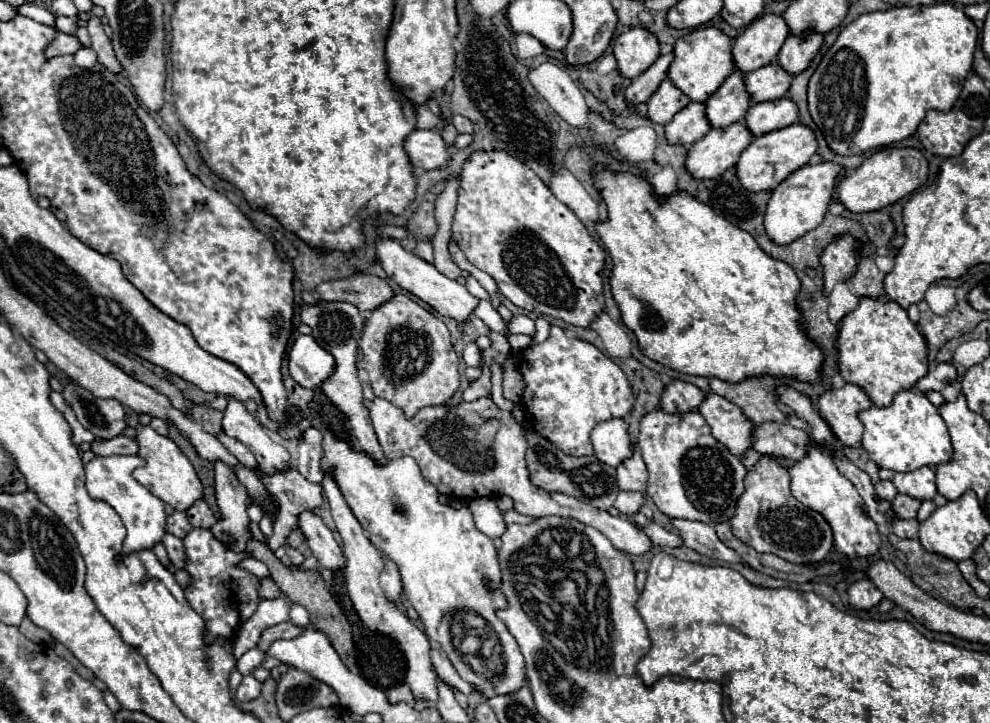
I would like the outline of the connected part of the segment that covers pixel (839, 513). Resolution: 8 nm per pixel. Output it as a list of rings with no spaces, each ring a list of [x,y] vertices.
[[[812,447],[810,453],[790,467],[792,477],[792,495],[804,503],[806,507],[818,511],[834,533],[834,549],[850,559],[856,557],[872,557],[880,549],[880,533],[876,523],[864,513],[864,499],[858,495],[852,481],[848,481],[842,473],[838,473],[834,461],[820,447]]]

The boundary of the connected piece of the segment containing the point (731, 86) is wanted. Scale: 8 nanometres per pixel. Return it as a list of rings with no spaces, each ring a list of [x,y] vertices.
[[[734,71],[706,101],[706,119],[712,127],[724,129],[732,123],[744,121],[748,107],[750,97],[744,89],[744,75],[740,71]]]

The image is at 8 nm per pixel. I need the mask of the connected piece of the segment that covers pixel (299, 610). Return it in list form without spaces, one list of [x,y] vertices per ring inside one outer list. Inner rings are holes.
[[[294,603],[292,609],[290,609],[290,621],[292,621],[294,625],[306,629],[306,627],[310,625],[310,613],[308,613],[302,605],[296,605],[296,603]]]

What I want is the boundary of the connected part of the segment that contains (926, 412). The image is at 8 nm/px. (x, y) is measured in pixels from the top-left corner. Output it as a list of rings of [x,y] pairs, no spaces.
[[[916,389],[898,393],[890,407],[870,407],[862,411],[860,421],[864,425],[862,447],[880,469],[914,471],[922,465],[938,467],[942,463],[948,463],[954,455],[944,419],[940,417],[938,409],[926,399],[926,395]]]

